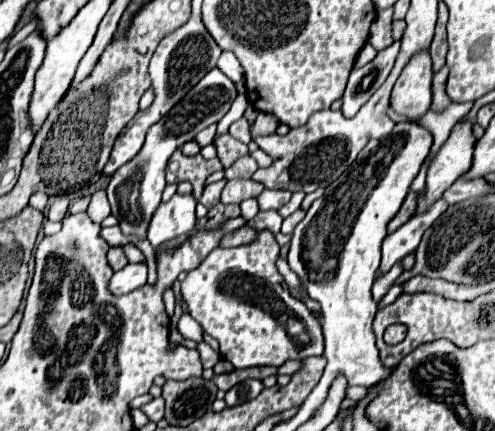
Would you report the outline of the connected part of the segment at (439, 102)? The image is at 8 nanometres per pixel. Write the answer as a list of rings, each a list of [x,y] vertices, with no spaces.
[[[443,66],[435,76],[433,76],[433,100],[431,100],[431,110],[433,112],[441,112],[443,108],[449,106],[449,96],[445,94],[445,82],[447,82],[447,66]]]

